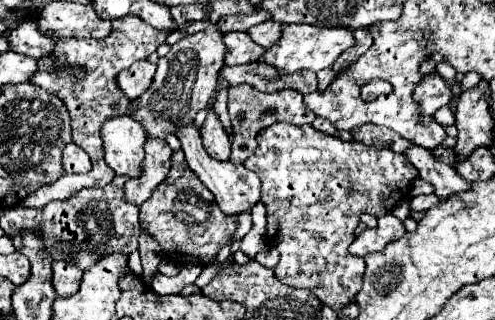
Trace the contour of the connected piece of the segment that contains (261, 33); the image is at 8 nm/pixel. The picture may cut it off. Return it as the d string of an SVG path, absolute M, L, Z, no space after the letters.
M269 19L269 21L263 21L263 23L259 23L259 25L253 25L247 33L251 35L251 39L253 39L255 43L259 43L259 45L265 47L265 49L269 49L271 45L275 45L275 41L279 41L281 29L283 29L283 23Z

